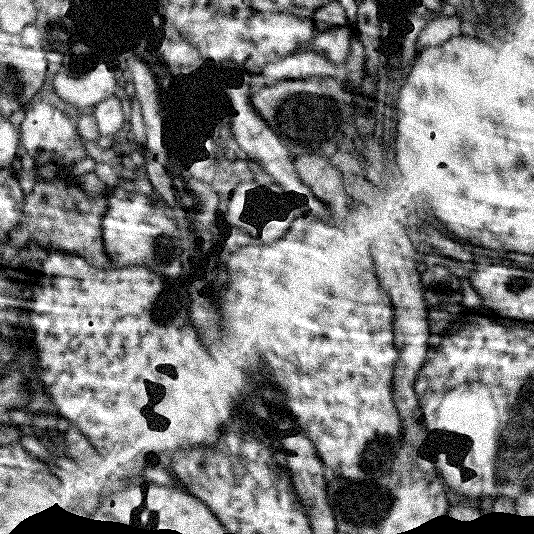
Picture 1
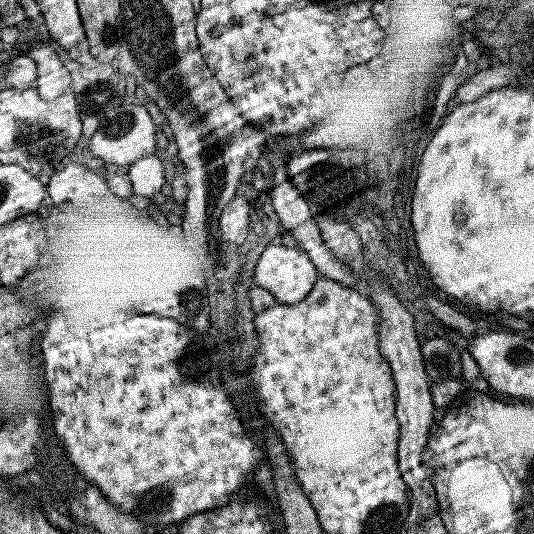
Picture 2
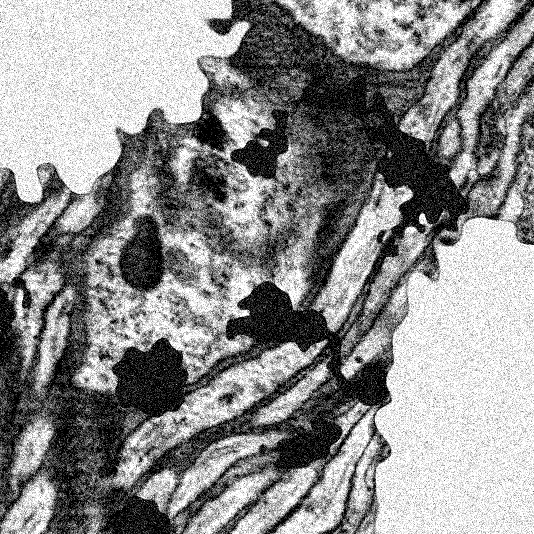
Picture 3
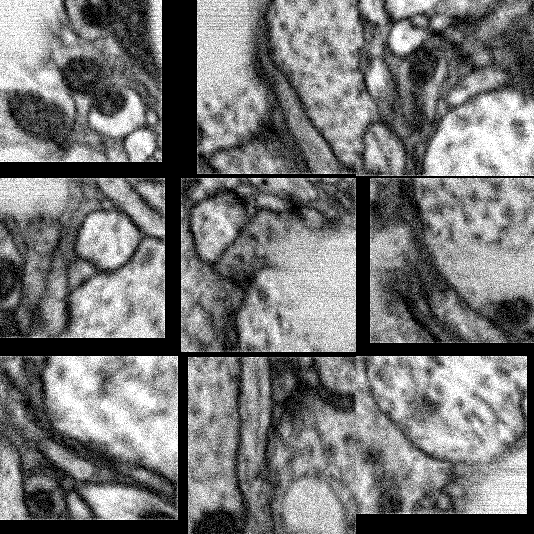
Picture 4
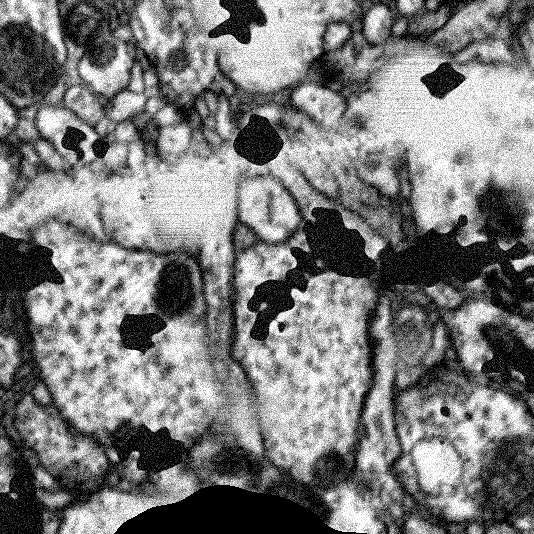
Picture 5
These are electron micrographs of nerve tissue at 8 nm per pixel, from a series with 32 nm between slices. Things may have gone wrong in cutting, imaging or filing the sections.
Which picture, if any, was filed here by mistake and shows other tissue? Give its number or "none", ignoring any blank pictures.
3

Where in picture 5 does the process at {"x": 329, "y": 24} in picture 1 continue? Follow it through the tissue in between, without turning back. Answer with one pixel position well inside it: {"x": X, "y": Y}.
{"x": 338, "y": 34}

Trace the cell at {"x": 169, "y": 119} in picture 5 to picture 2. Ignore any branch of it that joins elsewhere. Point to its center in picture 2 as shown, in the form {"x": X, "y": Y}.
{"x": 179, "y": 184}

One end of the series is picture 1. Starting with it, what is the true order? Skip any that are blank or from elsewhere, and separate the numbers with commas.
1, 2, 4, 5

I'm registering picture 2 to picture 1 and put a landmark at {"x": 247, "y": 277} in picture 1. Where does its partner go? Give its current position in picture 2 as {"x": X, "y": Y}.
{"x": 273, "y": 340}

